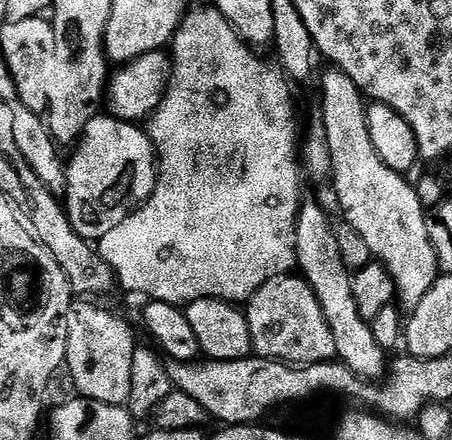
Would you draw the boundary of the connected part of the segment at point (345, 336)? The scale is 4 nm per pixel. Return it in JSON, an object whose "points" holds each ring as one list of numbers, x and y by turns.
{"points":[[305,201,296,217,296,260,299,273,310,284,314,296,318,296,318,304,322,304,326,324,330,324,334,336,336,358,350,367,357,379,383,379,390,365,386,351,374,338,370,323,358,312,358,304,354,304,353,275,342,260,342,252,338,252,334,222,316,202]]}

